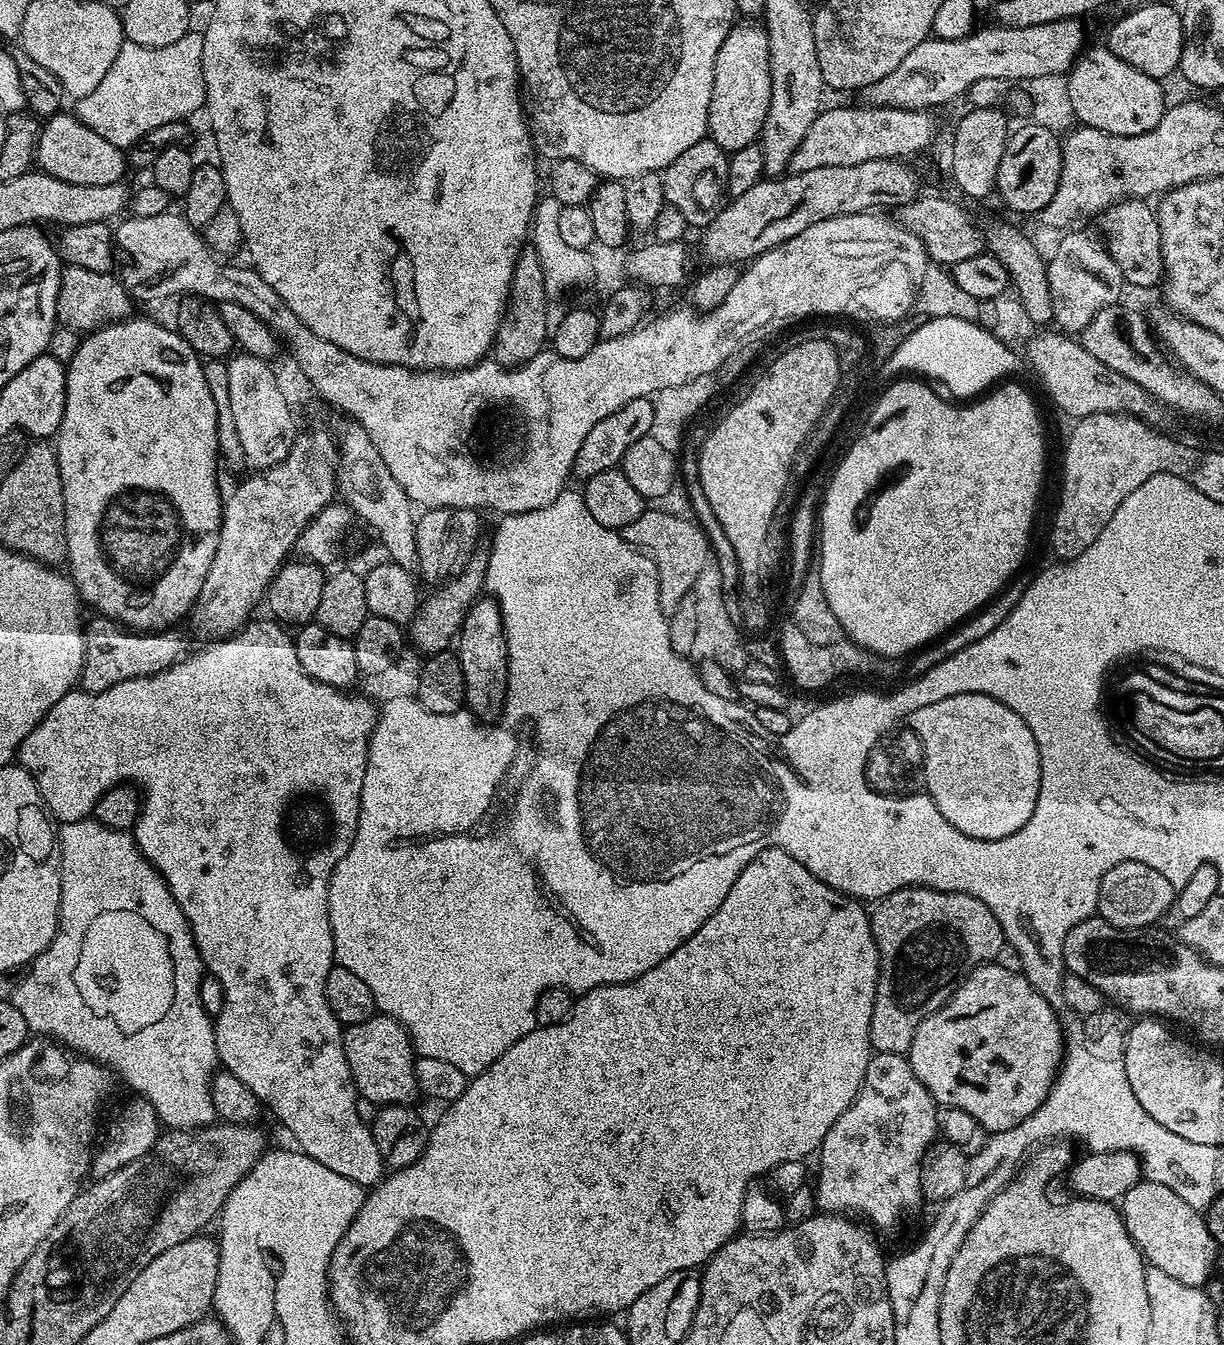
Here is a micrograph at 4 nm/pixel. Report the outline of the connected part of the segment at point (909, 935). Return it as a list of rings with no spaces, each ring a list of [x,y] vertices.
[[[894,890],[875,901],[870,919],[880,955],[870,1042],[876,1052],[904,1054],[914,1040],[916,1027],[952,997],[965,971],[964,964],[974,969],[995,961],[999,957],[996,955],[1005,951],[1006,941],[998,918],[990,914],[990,906],[961,892]]]

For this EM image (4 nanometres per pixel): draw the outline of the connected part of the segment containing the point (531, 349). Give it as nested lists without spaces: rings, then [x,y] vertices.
[[[525,246],[518,254],[518,262],[514,270],[514,278],[510,282],[510,294],[504,307],[502,318],[498,322],[496,341],[492,343],[491,355],[503,368],[518,368],[530,362],[538,353],[545,351],[550,340],[547,330],[547,310],[550,297],[546,290],[546,281],[542,274],[542,265],[536,249]]]

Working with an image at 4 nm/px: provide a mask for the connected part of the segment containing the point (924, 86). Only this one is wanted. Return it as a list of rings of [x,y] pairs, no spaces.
[[[1073,18],[1025,28],[995,26],[974,30],[957,40],[923,40],[886,78],[878,78],[878,82],[863,89],[863,103],[873,108],[933,110],[959,96],[961,99],[981,78],[1029,82],[1042,75],[1065,75],[1085,51],[1084,23],[1083,19]]]

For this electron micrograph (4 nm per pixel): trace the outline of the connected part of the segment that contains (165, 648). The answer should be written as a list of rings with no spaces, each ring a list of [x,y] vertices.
[[[99,614],[93,615],[92,621],[84,624],[84,671],[82,673],[82,688],[85,692],[101,692],[118,682],[126,682],[130,678],[139,676],[153,676],[166,670],[171,664],[176,663],[189,651],[184,636],[175,627],[169,626],[163,630],[141,632],[129,630],[125,625],[108,619]]]

